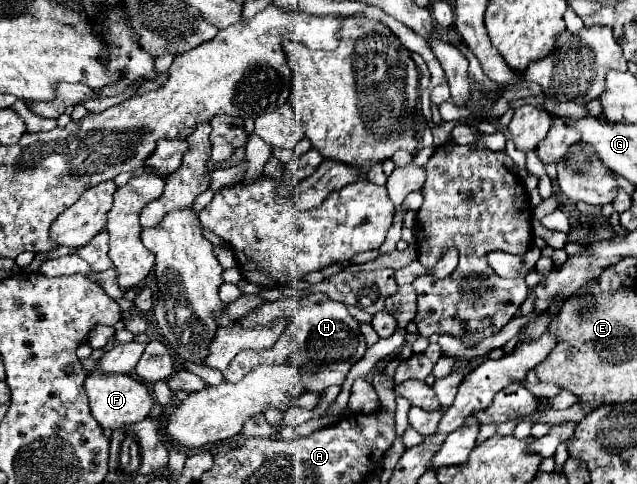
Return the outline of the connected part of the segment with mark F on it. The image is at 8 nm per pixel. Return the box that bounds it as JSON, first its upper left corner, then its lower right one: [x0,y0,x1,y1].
[84,374,154,430]

